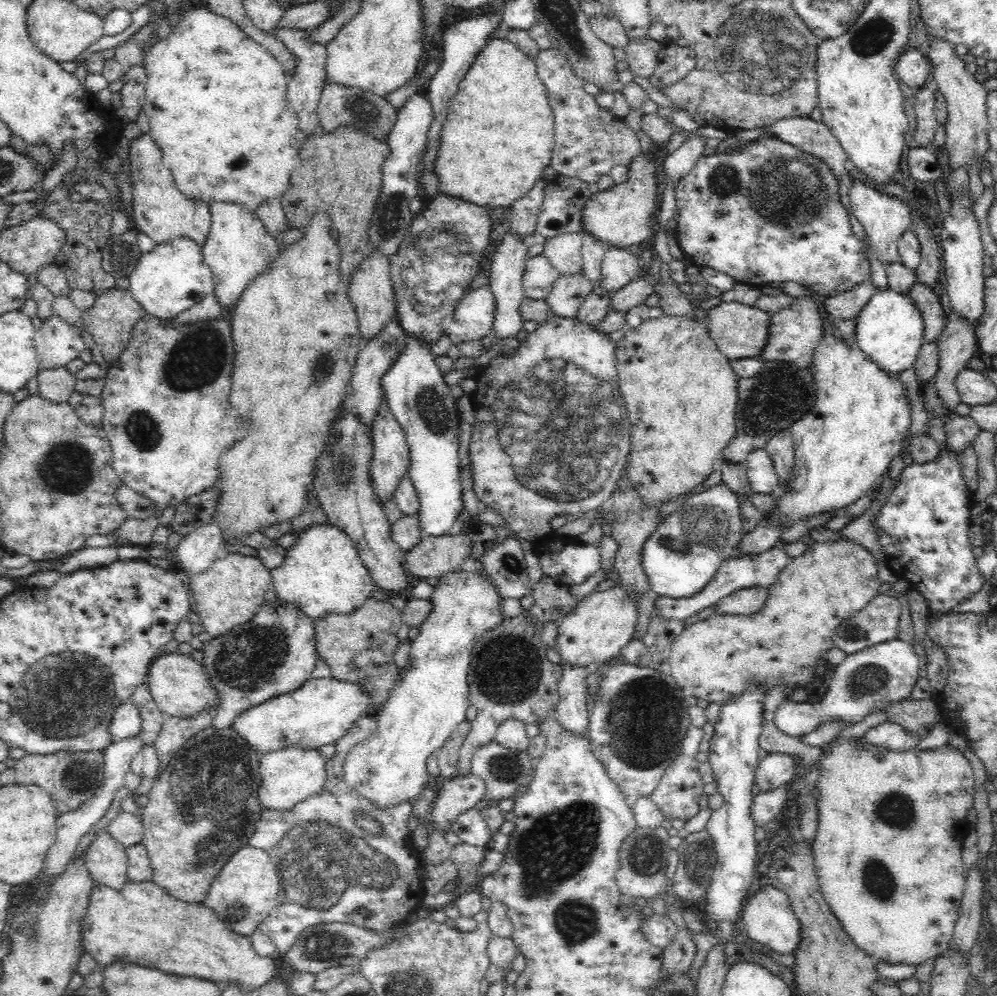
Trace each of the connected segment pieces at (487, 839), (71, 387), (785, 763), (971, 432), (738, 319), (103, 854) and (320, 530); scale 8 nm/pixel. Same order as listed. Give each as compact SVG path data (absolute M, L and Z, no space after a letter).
M474 807L457 819L452 832L460 837L462 843L482 849L490 848L493 842L493 832L490 831L488 823Z
M65 368L40 370L35 377L38 395L54 404L67 404L75 392L74 374Z
M769 753L759 761L755 772L758 791L768 792L791 784L796 776L797 762L786 753Z
M950 413L943 421L943 428L946 433L946 446L959 453L971 446L980 432L975 420L969 414L962 416Z
M736 302L720 303L712 307L704 316L704 324L708 328L708 337L712 338L716 349L728 360L739 360L760 356L764 343L768 342L768 324L770 315L756 310L753 306Z
M102 831L84 853L85 866L96 884L120 892L130 882L125 849L108 832Z
M314 524L299 536L300 542L286 552L284 562L271 571L278 601L300 610L313 623L328 614L348 616L372 598L375 582L368 574L354 544L335 525Z

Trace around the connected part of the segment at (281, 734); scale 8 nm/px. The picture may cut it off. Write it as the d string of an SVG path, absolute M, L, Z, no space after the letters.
M330 676L310 678L302 688L242 711L229 727L243 737L260 761L264 753L290 745L291 748L317 749L332 744L348 732L360 716L367 714L367 702L367 693L358 684L348 684Z

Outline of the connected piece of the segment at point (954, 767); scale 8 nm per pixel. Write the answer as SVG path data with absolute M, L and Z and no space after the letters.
M842 742L834 752L822 758L822 778L820 779L819 828L812 846L814 867L818 878L819 891L827 901L831 913L839 920L843 931L851 938L852 943L862 953L866 953L877 962L884 964L908 964L918 966L930 958L942 955L951 946L954 937L954 926L961 913L966 868L962 861L962 850L965 837L971 825L967 821L967 812L973 808L975 776L970 761L963 751L956 749L950 743L945 743L937 749L918 751L910 748L906 752L892 752L886 748L874 750L858 750L854 742Z

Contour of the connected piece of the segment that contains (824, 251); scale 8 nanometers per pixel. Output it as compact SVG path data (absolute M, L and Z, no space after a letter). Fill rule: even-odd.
M763 134L754 141L743 142L732 147L732 150L719 155L707 155L700 157L696 161L692 172L688 176L682 178L675 188L675 198L677 200L677 209L674 217L677 220L677 226L674 229L675 238L682 254L686 260L694 264L694 266L702 269L710 267L718 272L730 275L737 284L746 284L750 287L755 286L761 288L764 285L769 285L772 282L782 284L784 282L796 282L800 286L806 286L808 292L822 293L824 297L833 297L838 294L844 294L852 288L856 288L858 284L871 282L872 278L872 263L868 257L868 250L865 243L860 241L850 225L850 214L840 201L838 194L838 179L832 173L830 166L822 159L819 159L814 154L805 153L794 145L779 139L776 135ZM717 210L722 210L723 215L718 218L715 213Z

